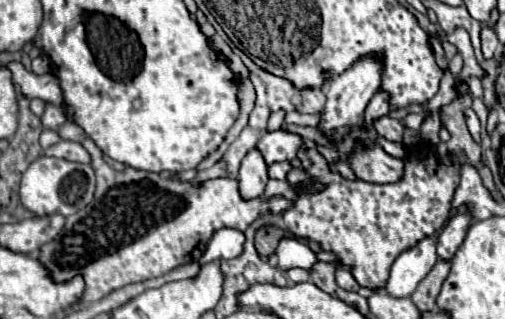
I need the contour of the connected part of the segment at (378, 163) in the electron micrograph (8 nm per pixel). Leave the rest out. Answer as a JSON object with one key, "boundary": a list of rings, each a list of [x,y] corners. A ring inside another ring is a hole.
{"boundary":[[[379,145],[353,153],[349,161],[355,175],[367,183],[397,183],[403,177],[405,161],[387,155]]]}

